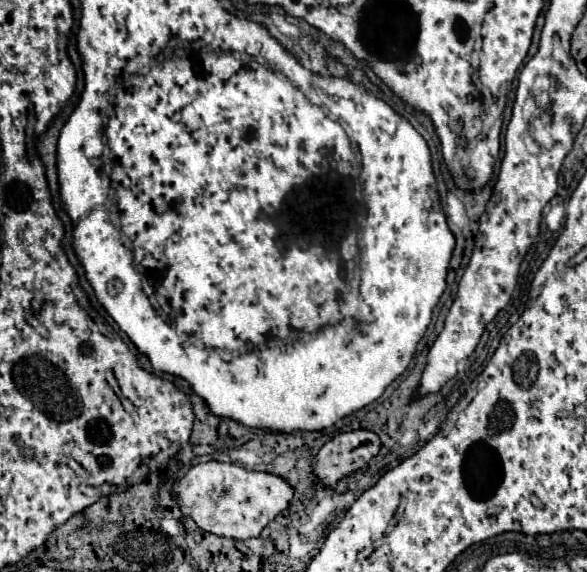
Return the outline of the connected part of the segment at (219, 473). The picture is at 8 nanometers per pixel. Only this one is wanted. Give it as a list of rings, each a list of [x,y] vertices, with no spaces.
[[[208,461],[194,465],[174,483],[172,499],[196,521],[200,529],[220,537],[250,539],[258,537],[260,531],[288,507],[292,487],[284,479],[270,473],[248,471],[236,463]]]

